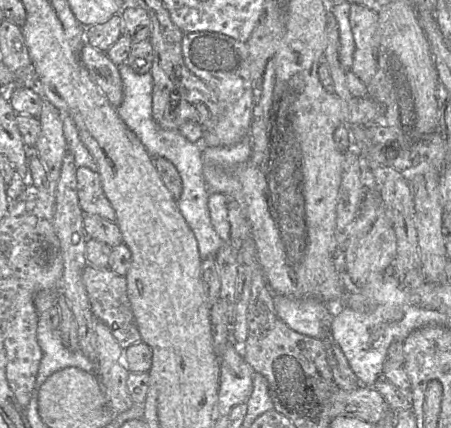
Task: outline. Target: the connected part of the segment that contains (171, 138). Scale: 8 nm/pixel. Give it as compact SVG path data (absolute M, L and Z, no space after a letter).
M127 63L119 65L118 68L123 84L123 100L116 108L119 117L135 133L152 157L163 157L175 166L182 182L182 193L177 200L179 210L195 235L201 259L215 257L225 242L216 233L210 220L208 209L210 192L202 174L203 146L201 143L188 141L180 130L165 130L155 122L152 117L153 77L151 72L138 74Z

